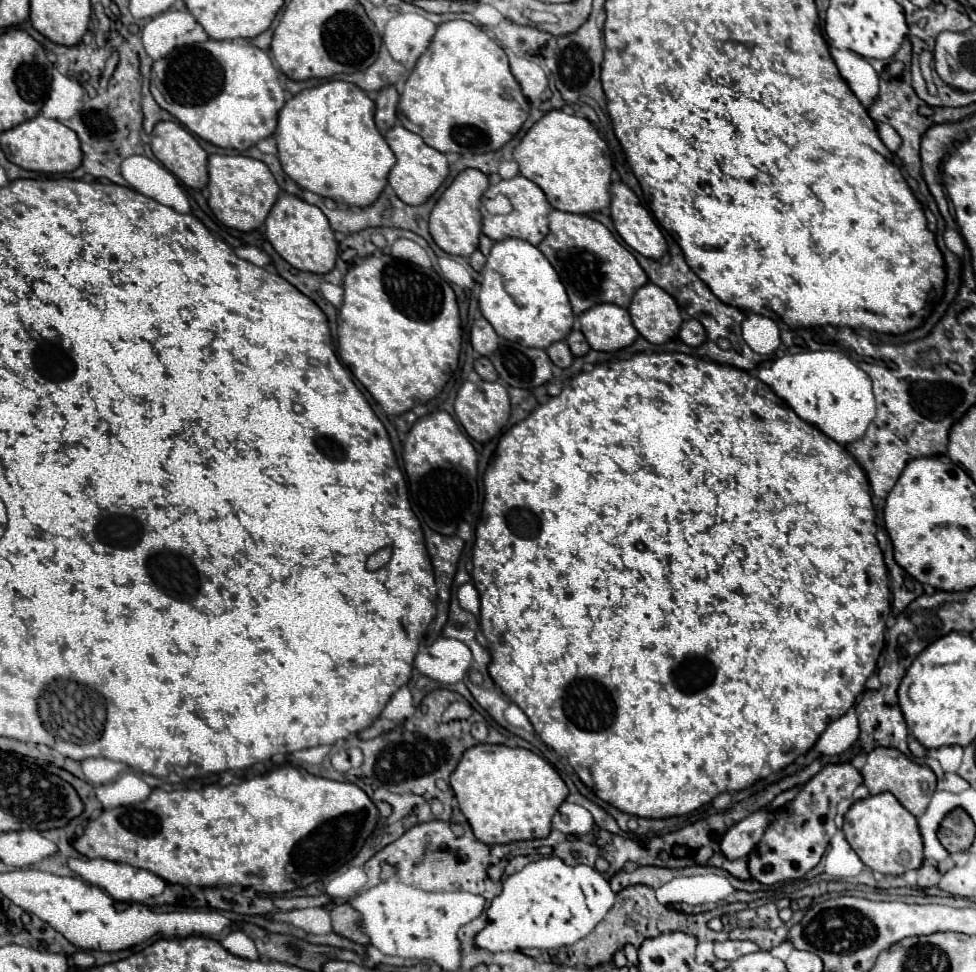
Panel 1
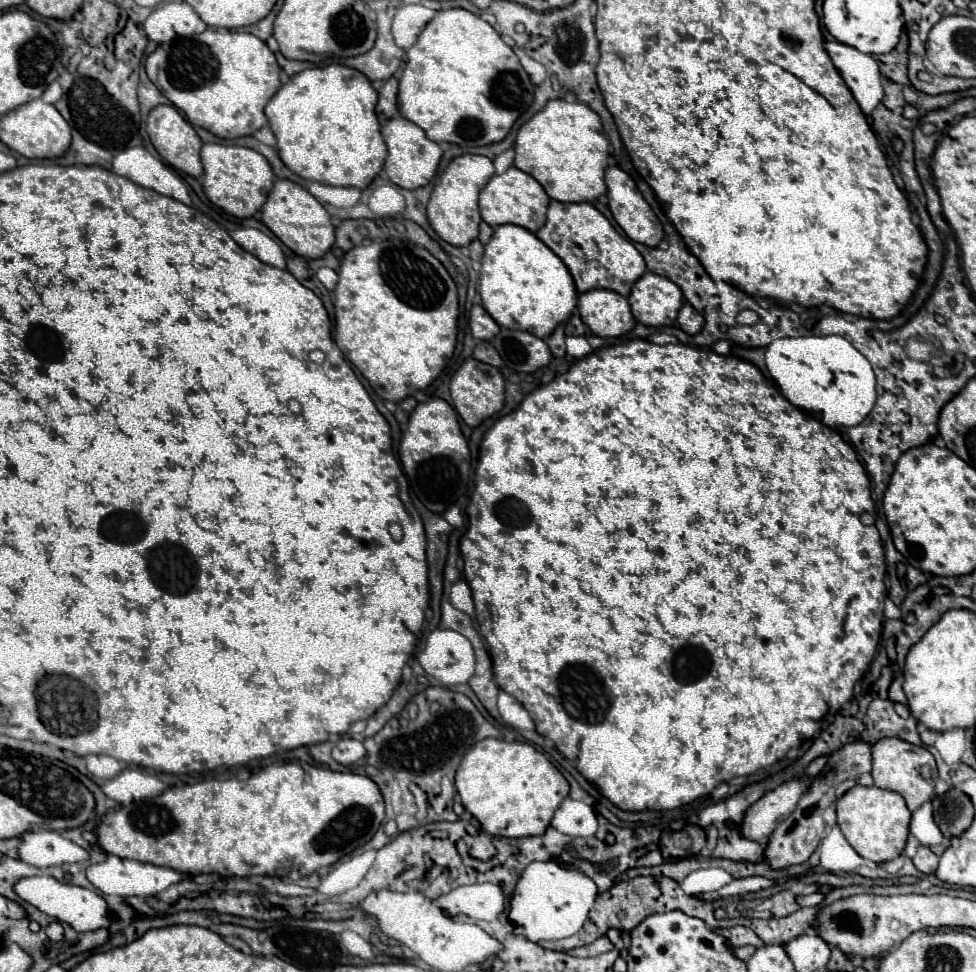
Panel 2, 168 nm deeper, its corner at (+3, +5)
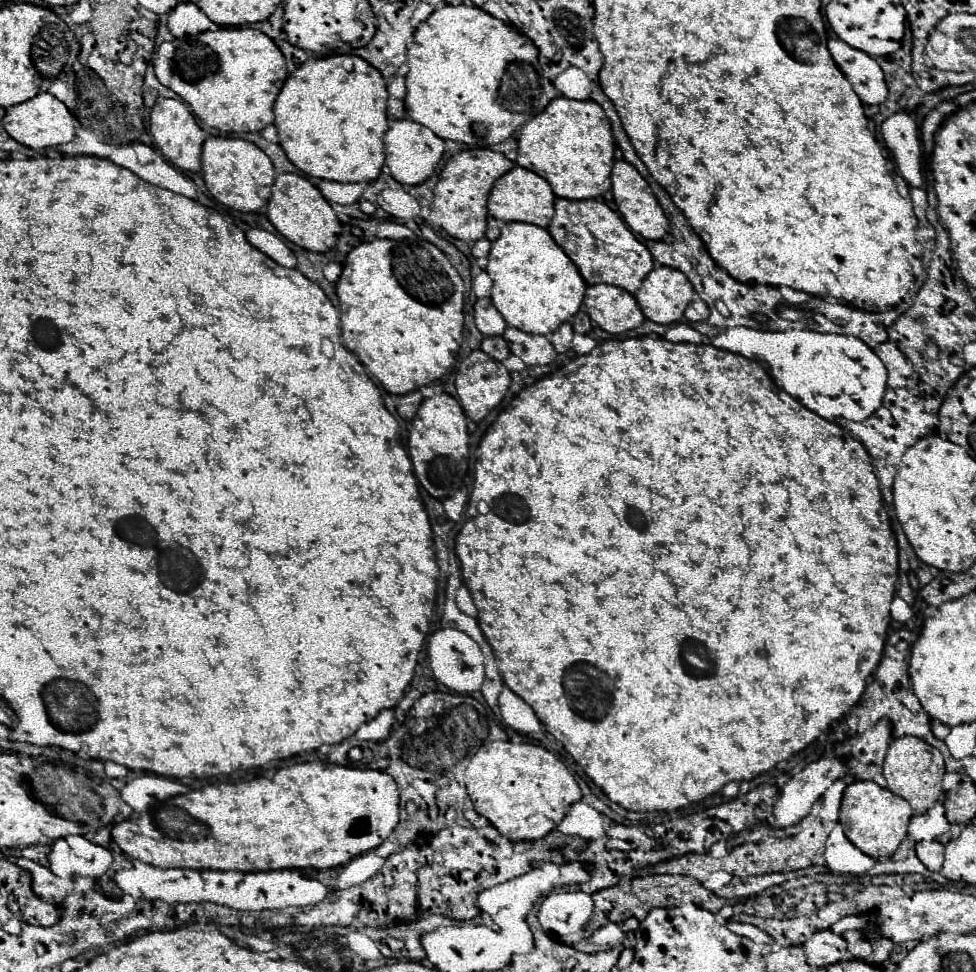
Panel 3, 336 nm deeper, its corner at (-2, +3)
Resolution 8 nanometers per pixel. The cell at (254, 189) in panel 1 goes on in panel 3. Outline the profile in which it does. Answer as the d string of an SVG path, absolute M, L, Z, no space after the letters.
M209 137L203 145L203 173L211 195L225 207L253 213L271 199L275 169L271 159L253 143L237 137Z

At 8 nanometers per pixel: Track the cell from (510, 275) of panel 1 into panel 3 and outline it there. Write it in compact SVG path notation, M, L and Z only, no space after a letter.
M505 223L501 227L499 237L493 241L493 247L487 255L487 267L485 267L489 279L491 279L491 299L497 311L501 311L501 317L511 327L521 327L521 331L529 331L535 335L547 335L555 331L561 323L565 323L569 317L573 317L579 307L583 293L587 289L585 279L577 271L577 267L569 261L569 257L555 245L551 235L535 225L529 223Z

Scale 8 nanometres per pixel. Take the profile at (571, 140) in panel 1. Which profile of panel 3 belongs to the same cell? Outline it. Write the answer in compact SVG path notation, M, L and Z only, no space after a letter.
M557 97L523 129L517 165L541 175L561 199L595 199L611 189L615 150L613 129L601 105Z

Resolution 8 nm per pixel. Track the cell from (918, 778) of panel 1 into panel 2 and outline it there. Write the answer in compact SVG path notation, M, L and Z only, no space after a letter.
M886 737L872 745L872 779L876 787L900 793L908 809L916 811L922 803L926 803L932 797L934 783L938 779L938 769L932 753L928 753L924 747L910 745L896 737Z

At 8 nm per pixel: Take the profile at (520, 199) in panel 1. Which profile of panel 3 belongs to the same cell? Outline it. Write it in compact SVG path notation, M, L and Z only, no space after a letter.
M513 165L491 189L489 193L489 215L503 221L503 223L511 223L511 221L523 221L523 223L531 223L537 225L541 229L549 229L549 223L553 221L553 203L555 203L555 195L551 191L551 187L547 185L545 179L541 179L537 173L533 171L525 171L519 165Z

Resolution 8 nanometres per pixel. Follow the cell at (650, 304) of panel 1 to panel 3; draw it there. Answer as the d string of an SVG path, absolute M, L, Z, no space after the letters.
M655 267L635 295L643 315L659 325L683 321L685 307L693 301L693 287L683 273L669 267Z

